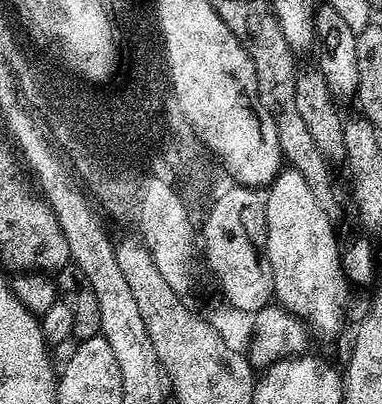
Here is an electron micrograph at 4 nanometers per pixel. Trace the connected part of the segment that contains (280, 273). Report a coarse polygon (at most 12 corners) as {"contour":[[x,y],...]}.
{"contour":[[305,177],[266,187],[274,301],[316,335],[347,314],[336,223]]}

